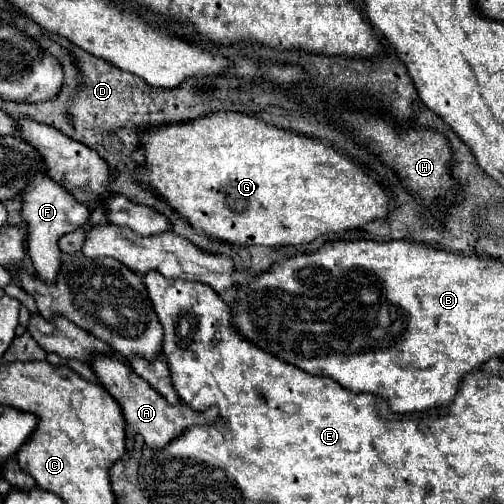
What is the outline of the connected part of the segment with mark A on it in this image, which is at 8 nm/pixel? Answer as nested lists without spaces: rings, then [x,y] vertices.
[[[96,355],[94,363],[92,363],[92,369],[98,375],[98,379],[102,381],[102,385],[106,387],[106,391],[120,403],[120,407],[124,411],[124,417],[126,417],[126,449],[128,449],[128,452],[132,452],[134,449],[136,434],[144,437],[148,447],[164,449],[174,439],[178,439],[182,433],[186,433],[188,427],[212,425],[216,417],[219,417],[217,407],[199,412],[192,407],[188,407],[186,403],[170,405],[162,395],[158,395],[158,391],[154,391],[154,387],[150,387],[150,383],[146,383],[142,377],[134,375],[130,371],[130,367],[126,363],[122,363],[122,359],[108,357],[108,355]]]

